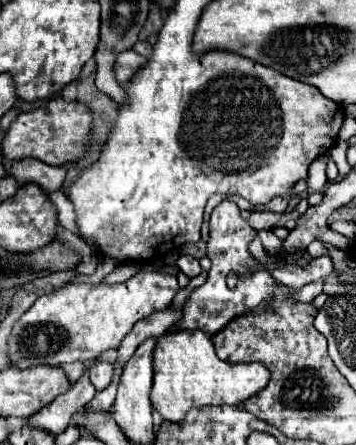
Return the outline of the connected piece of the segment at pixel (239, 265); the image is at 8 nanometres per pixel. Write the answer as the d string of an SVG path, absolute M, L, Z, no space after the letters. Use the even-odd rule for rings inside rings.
M224 200L214 208L210 216L210 240L208 240L208 258L212 262L212 268L208 272L206 282L190 292L190 296L186 298L182 306L182 318L168 332L202 330L214 336L224 326L228 326L234 318L254 312L260 306L268 308L272 304L274 290L280 288L282 284L278 284L266 268L260 268L256 258L250 254L248 246L254 242L256 236L258 236L258 230L250 228L248 220L242 216L240 208L234 202ZM232 270L238 274L236 288L230 288L226 284L226 278Z

